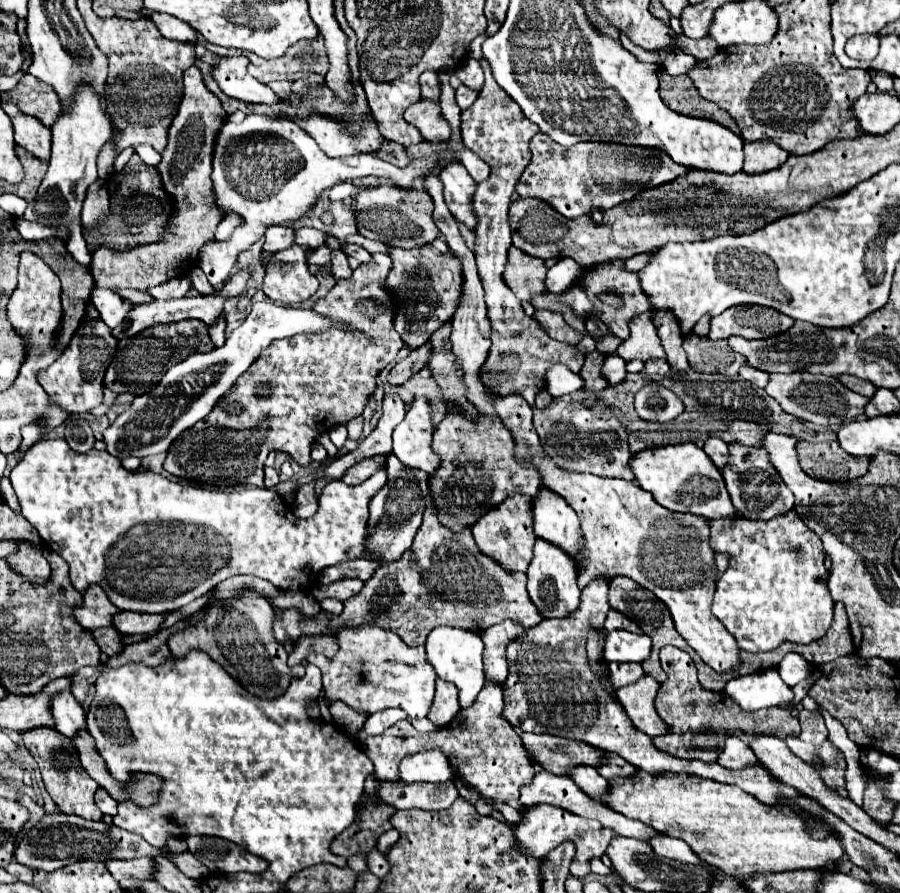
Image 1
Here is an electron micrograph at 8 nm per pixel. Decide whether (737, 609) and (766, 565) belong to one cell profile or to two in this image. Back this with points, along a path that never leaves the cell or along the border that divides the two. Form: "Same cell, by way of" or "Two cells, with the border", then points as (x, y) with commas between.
Same cell, by way of (740, 601), (761, 596)

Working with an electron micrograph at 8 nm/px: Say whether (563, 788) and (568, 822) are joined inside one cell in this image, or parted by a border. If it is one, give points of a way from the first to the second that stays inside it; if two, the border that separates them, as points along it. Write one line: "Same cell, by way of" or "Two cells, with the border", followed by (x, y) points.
Two cells, with the border (522, 807), (540, 803), (560, 807), (560, 809), (565, 809), (580, 817), (598, 820), (604, 827), (613, 828), (617, 832), (617, 836)

